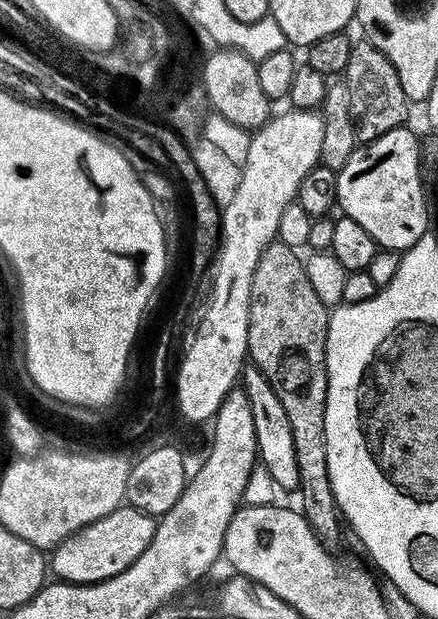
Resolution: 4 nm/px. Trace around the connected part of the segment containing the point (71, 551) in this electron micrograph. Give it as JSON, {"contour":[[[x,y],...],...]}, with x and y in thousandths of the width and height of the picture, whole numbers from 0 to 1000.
{"contour":[[[279,814],[260,827],[215,840],[201,850],[189,850],[174,863],[162,863],[151,872],[135,876],[114,895],[116,926],[128,927],[126,932],[135,939],[158,943],[208,943],[242,937],[251,931],[269,931],[269,924],[297,918],[297,911],[306,911],[306,905],[315,905],[315,898],[324,898],[324,892],[333,892],[333,879],[342,879],[356,858],[356,847],[358,838],[349,832],[324,827],[304,817]]]}

